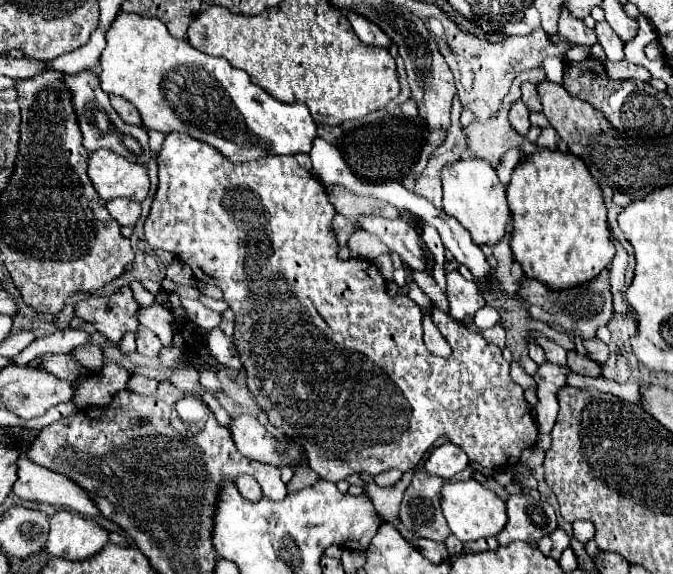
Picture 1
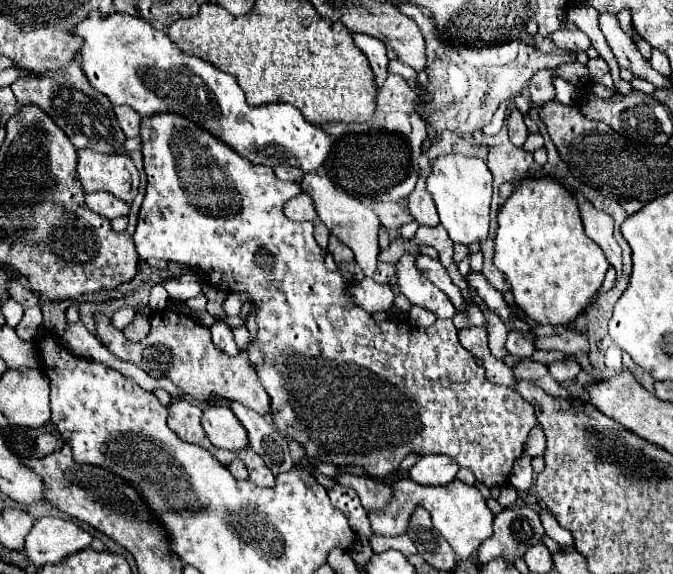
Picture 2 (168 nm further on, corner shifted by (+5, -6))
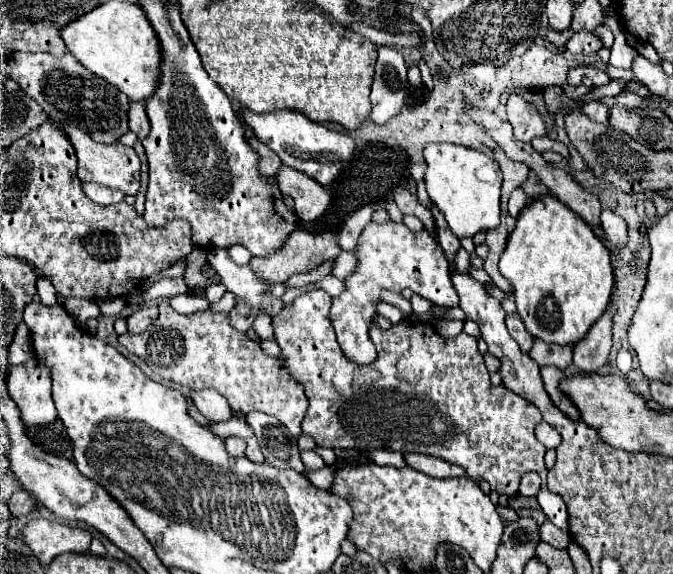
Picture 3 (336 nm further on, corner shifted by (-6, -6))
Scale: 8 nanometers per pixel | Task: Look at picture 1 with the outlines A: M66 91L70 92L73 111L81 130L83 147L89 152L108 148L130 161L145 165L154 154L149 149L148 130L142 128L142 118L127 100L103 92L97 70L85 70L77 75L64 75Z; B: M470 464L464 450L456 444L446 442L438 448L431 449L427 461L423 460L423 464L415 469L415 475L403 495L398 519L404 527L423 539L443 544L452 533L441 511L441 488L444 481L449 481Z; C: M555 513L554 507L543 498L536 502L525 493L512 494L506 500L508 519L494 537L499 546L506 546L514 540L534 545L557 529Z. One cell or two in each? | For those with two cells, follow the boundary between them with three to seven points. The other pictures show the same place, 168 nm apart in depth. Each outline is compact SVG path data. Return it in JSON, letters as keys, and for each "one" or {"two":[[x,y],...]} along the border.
{"A":{"two":[[110,95],[109,100],[112,108],[127,123],[141,127]]},"B":{"two":[[422,464],[427,471],[438,475],[444,480]]},"C":"one"}

